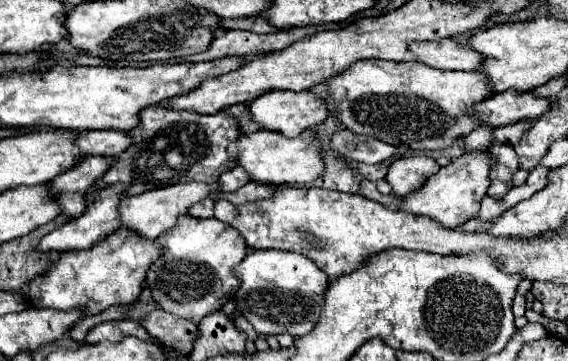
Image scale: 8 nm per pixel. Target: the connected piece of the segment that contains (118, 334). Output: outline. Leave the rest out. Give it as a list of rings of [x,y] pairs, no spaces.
[[[120,320],[120,322],[104,322],[104,324],[98,324],[94,326],[86,338],[84,338],[84,344],[98,344],[98,342],[104,342],[104,340],[110,340],[110,342],[120,342],[128,336],[136,336],[136,338],[142,338],[142,340],[150,340],[154,344],[160,344],[158,340],[154,340],[138,322],[134,320]]]

